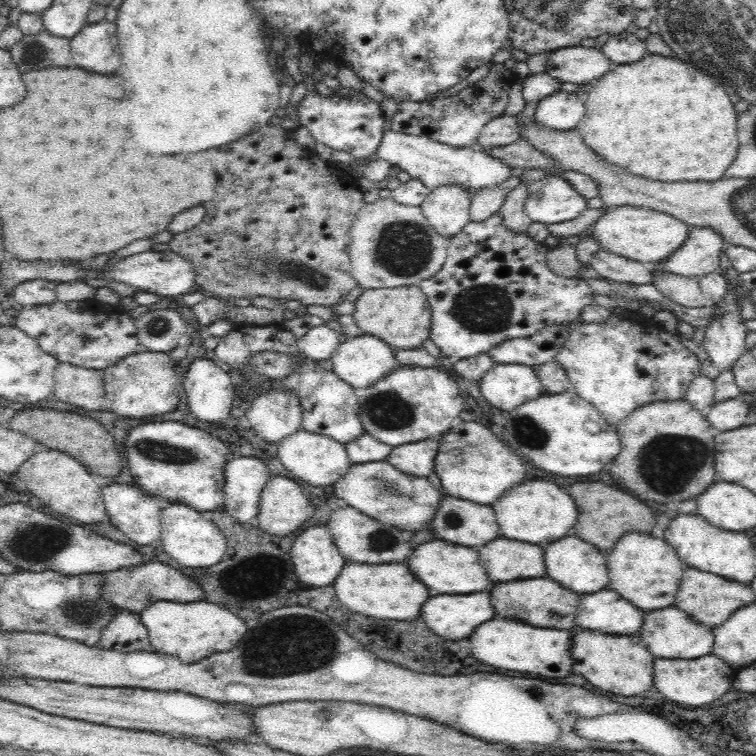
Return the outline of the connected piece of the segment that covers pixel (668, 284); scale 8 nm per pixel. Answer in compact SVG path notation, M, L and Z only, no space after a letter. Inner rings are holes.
M656 273L655 287L670 300L686 308L702 308L710 304L699 287L696 277L682 277L672 273Z

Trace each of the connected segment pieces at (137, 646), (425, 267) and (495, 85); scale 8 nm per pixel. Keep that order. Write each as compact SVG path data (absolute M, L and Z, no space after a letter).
M124 608L116 612L110 623L100 630L100 638L95 646L120 653L154 652L148 629L138 614Z
M380 197L374 202L366 202L350 222L348 237L350 237L347 248L351 262L350 272L362 289L418 286L421 280L434 276L447 259L448 240L432 229L421 207L400 204L392 197L385 199Z
M493 63L483 79L456 96L420 102L400 100L397 112L391 120L392 131L412 136L427 136L436 142L453 147L475 146L484 125L506 114L510 88L520 79L514 70L505 68L502 63Z

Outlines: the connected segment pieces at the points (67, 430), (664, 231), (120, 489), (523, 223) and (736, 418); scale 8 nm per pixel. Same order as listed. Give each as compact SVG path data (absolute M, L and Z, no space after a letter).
M54 408L44 410L22 410L14 418L7 416L2 424L6 429L28 435L36 440L37 444L44 444L50 450L59 450L75 458L79 464L86 466L90 474L100 476L116 476L122 470L122 462L118 451L114 448L114 438L106 432L96 420L84 418L82 414L56 411Z
M636 206L604 207L602 216L588 226L584 237L592 237L598 248L618 254L636 262L660 262L678 250L689 232L690 227L672 215Z
M112 483L101 487L101 493L109 520L114 527L126 534L131 541L138 542L140 546L148 546L152 542L160 543L163 501L149 495L135 484L128 486Z
M522 182L505 196L505 201L498 210L498 214L502 217L502 225L516 235L526 234L526 230L532 224L532 219L525 213L526 196L527 187Z
M741 396L732 397L718 404L714 402L708 409L705 419L720 432L734 430L744 426L749 410L749 403Z

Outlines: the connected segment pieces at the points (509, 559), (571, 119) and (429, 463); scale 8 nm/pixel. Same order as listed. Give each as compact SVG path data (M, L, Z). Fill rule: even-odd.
M499 536L477 553L492 582L542 578L546 574L544 550L526 542Z
M559 90L537 102L533 123L550 130L574 132L584 116L584 96Z
M424 439L392 447L390 454L386 456L386 462L403 474L428 478L432 472L435 472L436 452L438 452L438 442Z

